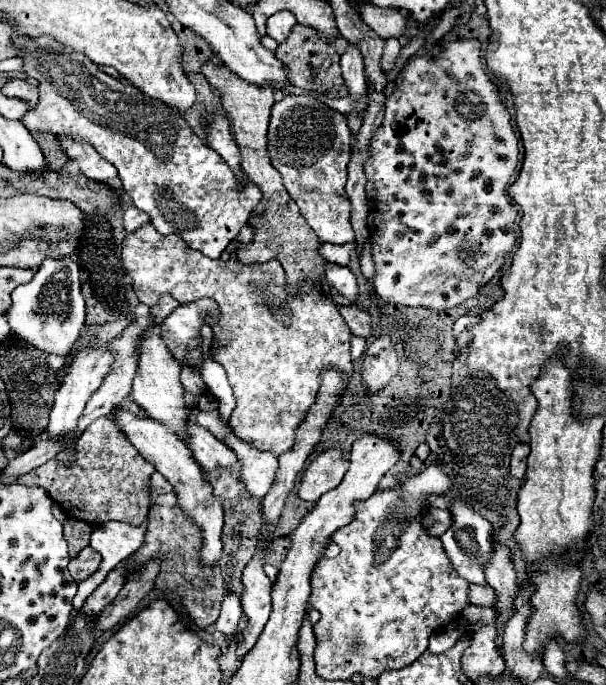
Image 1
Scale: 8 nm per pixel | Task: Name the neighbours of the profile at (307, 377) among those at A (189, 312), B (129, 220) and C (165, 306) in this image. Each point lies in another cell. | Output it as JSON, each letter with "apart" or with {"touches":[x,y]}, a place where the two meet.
{"A":{"touches":[209,298]},"B":{"touches":[136,228]},"C":{"touches":[165,293]}}

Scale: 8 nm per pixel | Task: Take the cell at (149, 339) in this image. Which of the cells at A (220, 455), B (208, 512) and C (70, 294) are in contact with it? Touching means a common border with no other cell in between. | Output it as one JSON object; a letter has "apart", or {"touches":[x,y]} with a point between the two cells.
{"A":{"touches":[187,429]},"B":{"touches":[164,425]},"C":"apart"}

